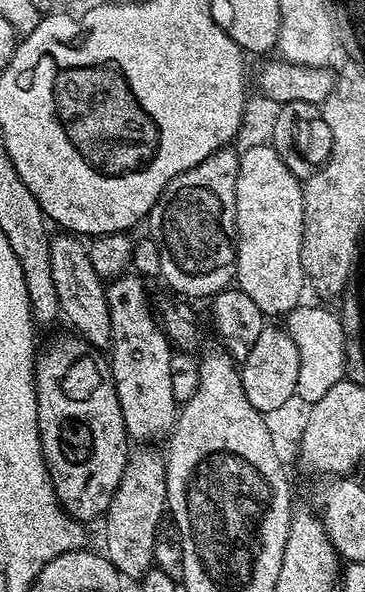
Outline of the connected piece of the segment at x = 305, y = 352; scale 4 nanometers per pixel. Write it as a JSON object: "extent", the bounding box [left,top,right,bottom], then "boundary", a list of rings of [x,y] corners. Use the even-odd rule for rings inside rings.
{"extent":[284,303,346,404],"boundary":[[[301,303],[284,319],[284,329],[292,337],[300,354],[300,374],[296,377],[296,394],[313,404],[320,401],[333,385],[343,382],[346,373],[343,325],[341,318],[322,307]]]}

